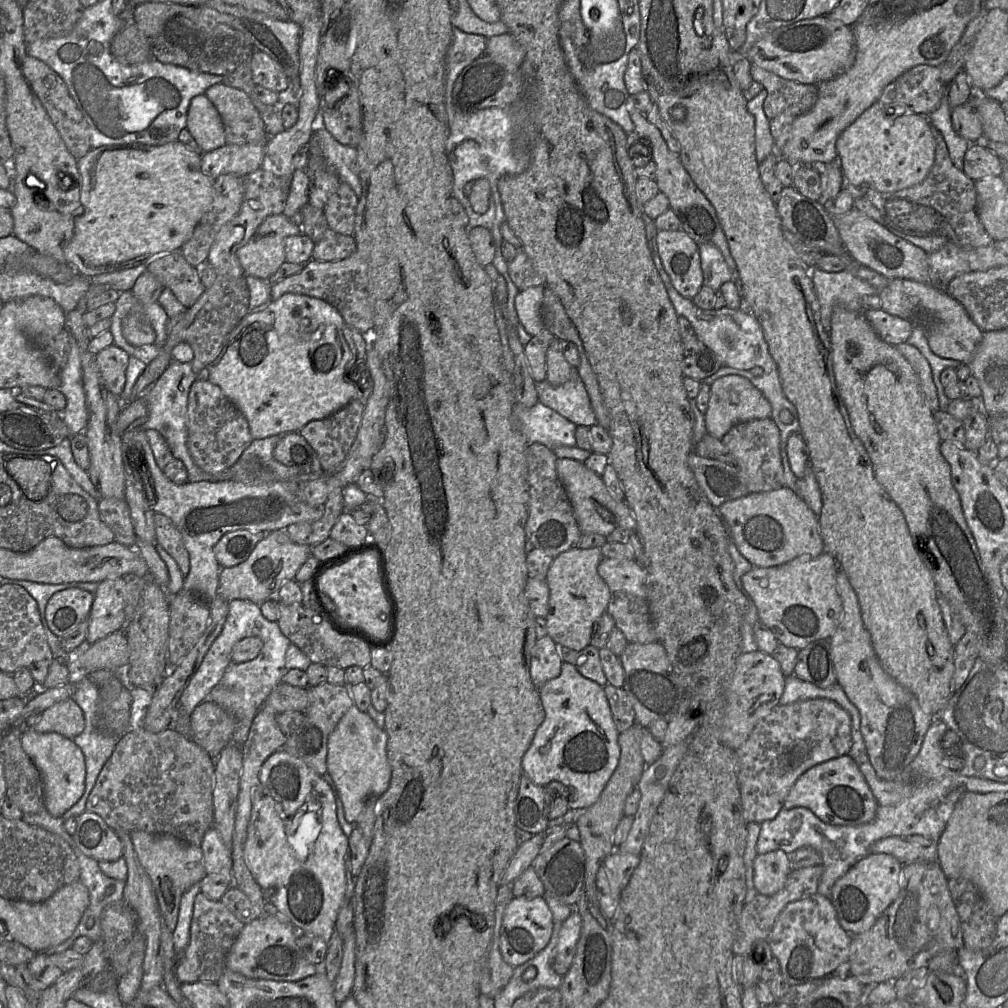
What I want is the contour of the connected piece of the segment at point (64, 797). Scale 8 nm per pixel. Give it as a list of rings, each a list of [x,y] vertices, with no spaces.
[[[25,725],[22,732],[22,748],[42,776],[45,808],[53,817],[61,818],[84,793],[86,776],[84,754],[74,740],[61,734],[55,732],[39,733]]]

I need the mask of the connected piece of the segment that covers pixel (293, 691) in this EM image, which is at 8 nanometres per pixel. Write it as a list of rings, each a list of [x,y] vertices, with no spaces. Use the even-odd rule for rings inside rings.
[[[280,683],[272,690],[261,709],[272,709],[275,713],[304,712],[308,705],[307,688]]]

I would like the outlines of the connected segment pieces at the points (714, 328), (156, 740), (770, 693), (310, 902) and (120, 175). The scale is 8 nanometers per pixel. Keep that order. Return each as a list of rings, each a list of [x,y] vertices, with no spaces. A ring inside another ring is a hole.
[[[654,253],[653,261],[655,267],[665,285],[668,296],[678,316],[685,317],[694,329],[694,335],[709,348],[720,360],[723,366],[739,370],[751,370],[754,367],[761,367],[763,374],[760,377],[751,375],[750,382],[762,392],[770,402],[772,411],[770,418],[775,422],[780,430],[781,447],[786,448],[788,438],[792,434],[800,433],[800,424],[795,406],[785,396],[778,372],[778,366],[769,353],[767,342],[764,338],[763,330],[757,319],[742,309],[730,309],[726,306],[720,309],[701,309],[694,304],[692,299],[683,297],[673,287],[668,274],[665,272],[659,253]],[[782,410],[791,412],[793,420],[791,424],[785,423],[780,418]]]
[[[136,727],[119,738],[88,796],[86,811],[99,815],[116,833],[142,830],[171,835],[187,844],[201,846],[205,832],[214,823],[214,771],[214,759],[175,729],[168,728],[153,734]]]
[[[760,650],[741,653],[726,690],[727,706],[720,734],[721,742],[734,750],[745,743],[756,724],[780,704],[785,680],[778,661],[772,655]]]
[[[283,749],[274,752],[261,766],[252,790],[251,818],[244,844],[245,863],[262,888],[265,899],[299,934],[318,936],[329,943],[344,901],[347,857],[348,836],[338,822],[335,791],[323,776],[300,759]]]
[[[177,140],[163,145],[107,145],[91,148],[84,157],[77,160],[77,167],[81,176],[81,208],[75,218],[73,236],[64,247],[64,256],[66,262],[73,266],[79,275],[83,277],[92,278],[134,266],[147,265],[156,258],[179,251],[181,246],[192,236],[195,226],[213,199],[214,180],[202,173],[201,156]]]

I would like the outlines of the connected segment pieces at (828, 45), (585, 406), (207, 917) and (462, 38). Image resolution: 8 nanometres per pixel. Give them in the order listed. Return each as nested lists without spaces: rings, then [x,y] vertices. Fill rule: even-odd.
[[[828,16],[805,19],[780,27],[759,40],[746,55],[752,64],[784,79],[815,85],[846,70],[854,56],[852,28]]]
[[[578,376],[560,386],[544,381],[536,383],[538,402],[555,410],[577,426],[591,427],[597,424],[595,413],[582,379]]]
[[[199,892],[194,900],[189,944],[180,956],[177,955],[175,974],[179,982],[216,983],[225,970],[227,953],[244,926],[220,900],[211,900]]]
[[[453,27],[452,43],[446,55],[445,87],[453,91],[460,73],[475,59],[485,54],[487,39],[481,35],[468,34]]]

